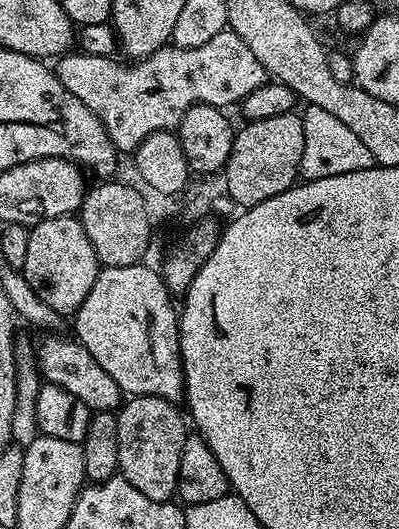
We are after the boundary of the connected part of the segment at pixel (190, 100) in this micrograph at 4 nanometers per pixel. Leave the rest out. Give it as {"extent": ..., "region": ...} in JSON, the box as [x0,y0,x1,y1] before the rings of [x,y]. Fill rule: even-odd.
{"extent":[56,27,268,155],"region":[[[229,27],[222,29],[201,47],[182,49],[167,43],[151,57],[131,60],[121,65],[114,57],[88,55],[70,51],[57,58],[56,72],[60,83],[104,123],[108,137],[119,154],[130,155],[153,133],[177,130],[184,115],[194,105],[237,106],[256,87],[265,85],[268,74]]]}

